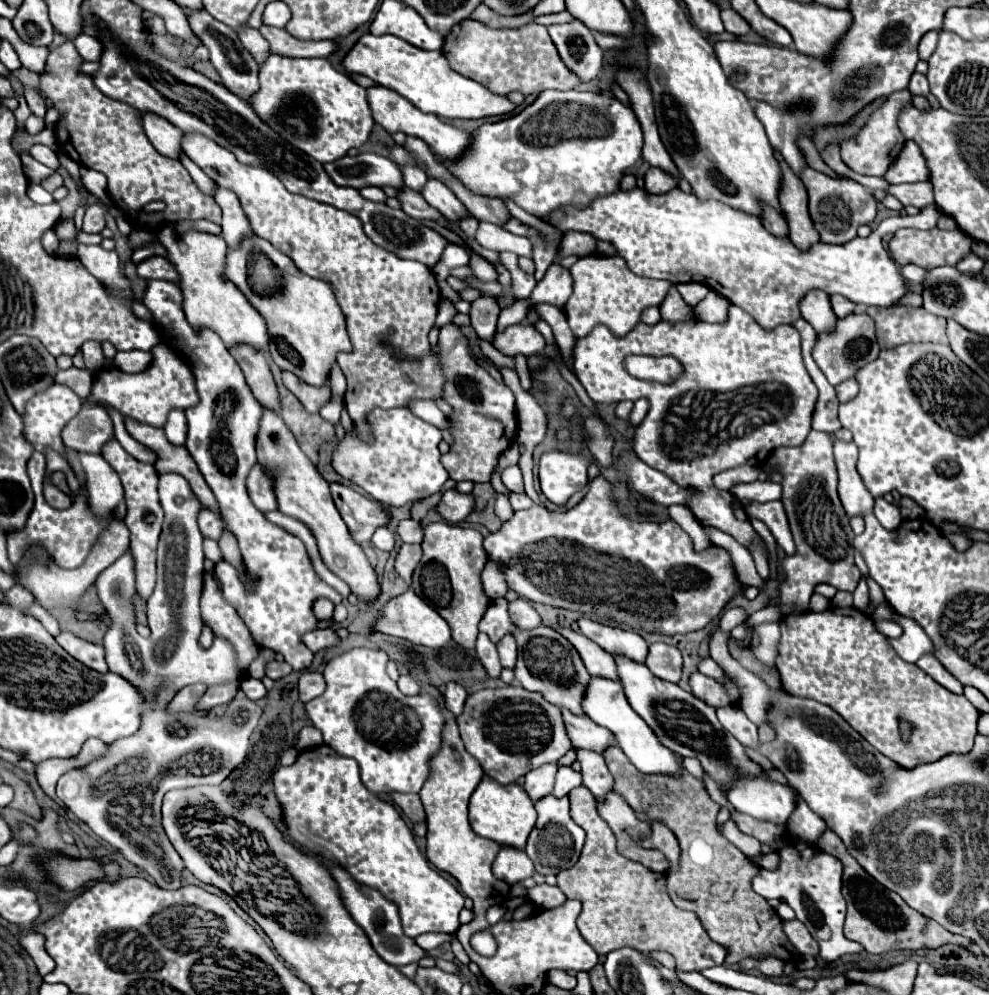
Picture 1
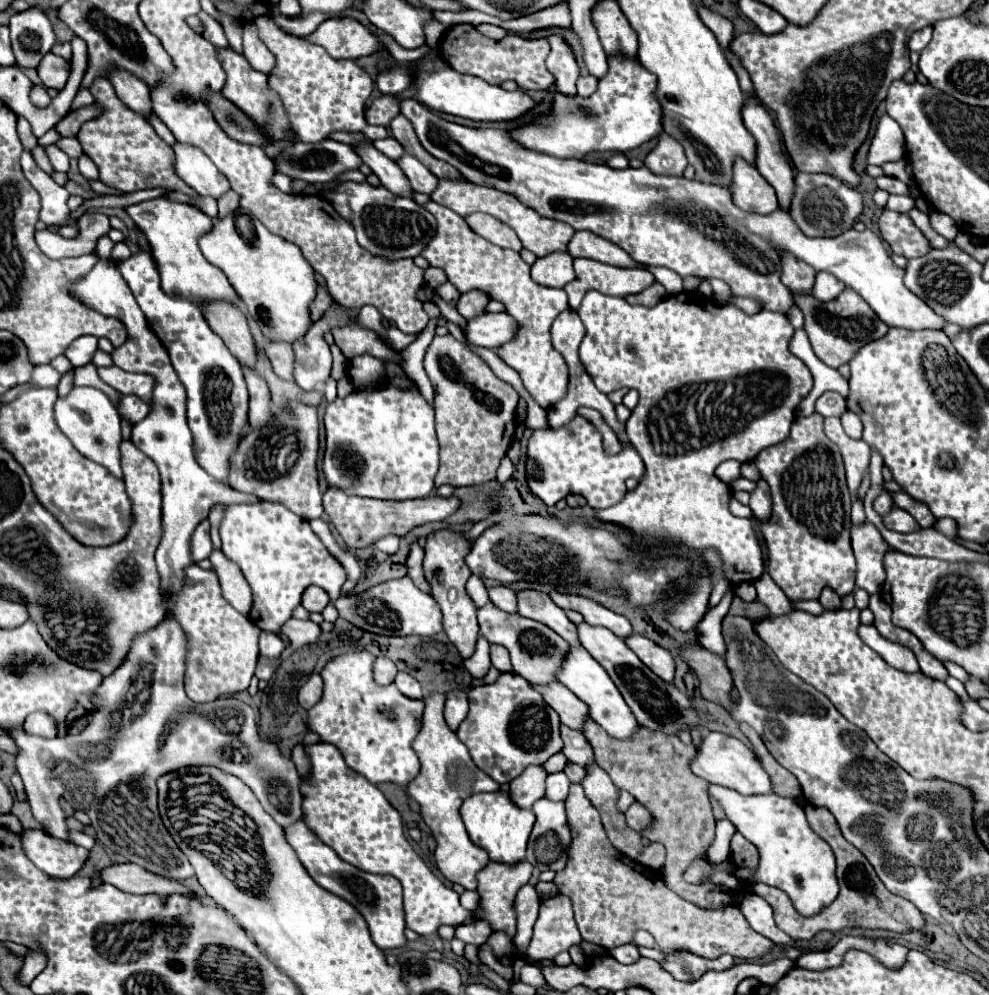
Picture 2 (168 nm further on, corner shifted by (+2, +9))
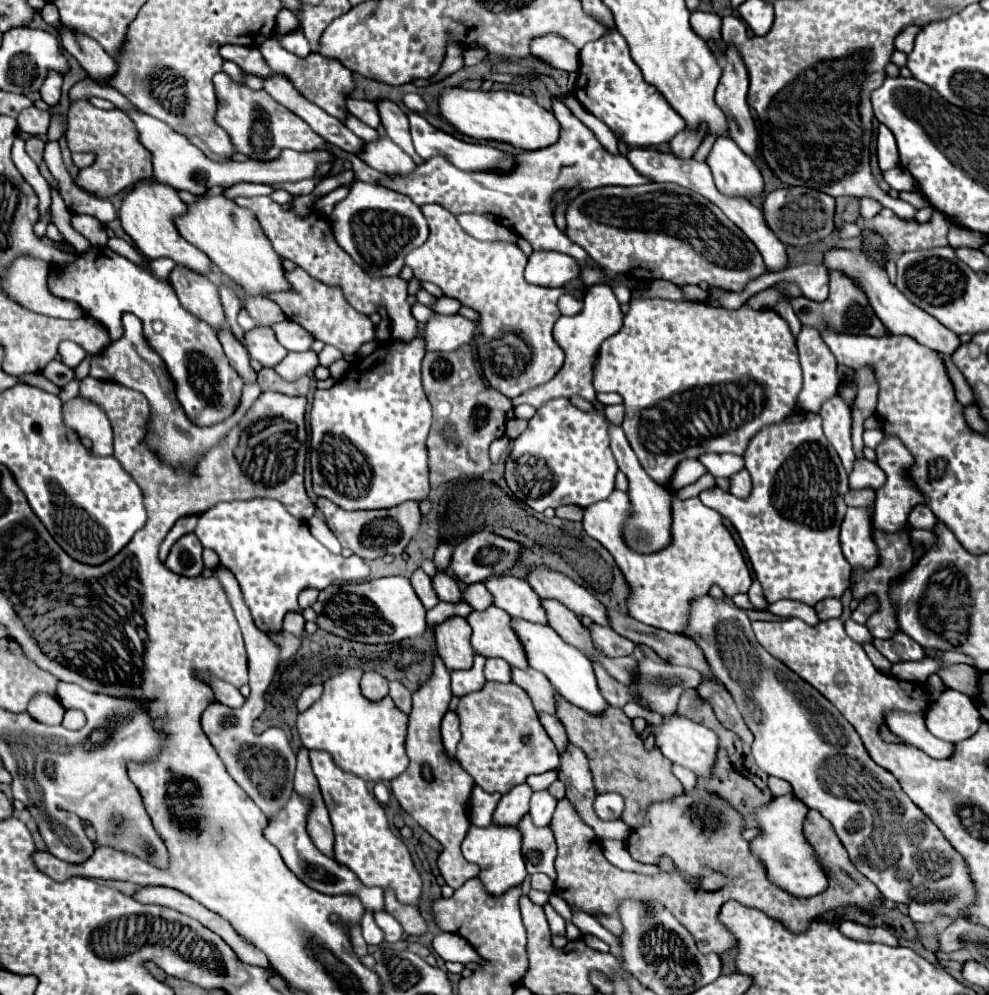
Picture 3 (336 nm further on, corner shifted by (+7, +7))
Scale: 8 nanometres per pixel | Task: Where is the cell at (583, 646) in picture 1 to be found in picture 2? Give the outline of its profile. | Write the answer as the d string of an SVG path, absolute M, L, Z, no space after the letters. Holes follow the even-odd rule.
M522 589L516 593L516 597L518 597L520 615L548 625L570 645L574 645L574 647L580 645L580 641L576 637L576 625L566 617L566 613L546 593L534 591L534 589Z

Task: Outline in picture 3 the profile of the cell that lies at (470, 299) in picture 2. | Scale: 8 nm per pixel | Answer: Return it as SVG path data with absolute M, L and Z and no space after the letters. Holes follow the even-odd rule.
M441 297L435 305L435 313L439 315L457 315L461 309L461 303L457 299L451 299L451 297Z

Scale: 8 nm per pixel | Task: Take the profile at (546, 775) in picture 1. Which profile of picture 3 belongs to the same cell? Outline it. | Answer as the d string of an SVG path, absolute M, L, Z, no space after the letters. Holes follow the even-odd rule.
M527 783L515 785L511 791L507 791L495 813L493 813L493 821L499 825L517 825L521 821L521 817L529 811L529 799L531 799L531 787Z

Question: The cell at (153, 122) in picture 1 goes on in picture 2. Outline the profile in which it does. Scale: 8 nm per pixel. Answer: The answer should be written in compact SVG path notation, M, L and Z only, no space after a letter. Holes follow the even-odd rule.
M112 73L112 77L106 77L116 95L136 113L146 115L152 111L150 105L150 91L148 85L144 85L144 81L140 81L138 77L132 77L132 73Z

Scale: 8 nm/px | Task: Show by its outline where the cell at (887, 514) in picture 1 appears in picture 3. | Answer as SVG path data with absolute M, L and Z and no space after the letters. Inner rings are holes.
M849 507L841 525L841 547L853 567L873 569L879 561L879 549L872 539L871 515L867 507Z

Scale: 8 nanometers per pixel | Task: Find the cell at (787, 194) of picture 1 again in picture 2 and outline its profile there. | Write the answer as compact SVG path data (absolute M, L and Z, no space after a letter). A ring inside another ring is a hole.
M756 95L746 97L744 105L742 105L742 121L746 125L746 129L752 133L752 137L756 139L756 169L760 169L760 175L766 177L766 181L776 189L778 201L780 201L780 209L788 211L792 193L794 193L794 171L790 167L790 163L786 161L782 149L780 149L780 139L778 139L778 129L774 127L772 117L768 115L766 107L758 101Z

